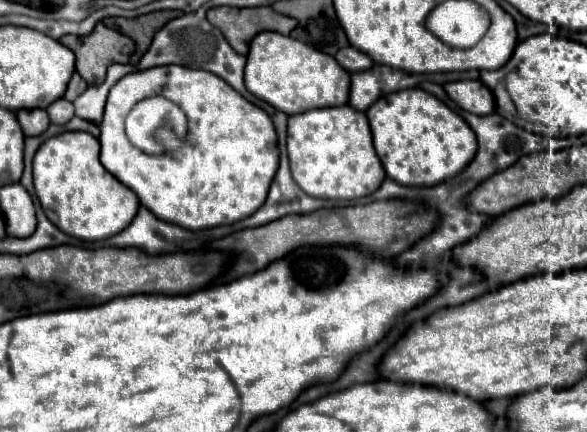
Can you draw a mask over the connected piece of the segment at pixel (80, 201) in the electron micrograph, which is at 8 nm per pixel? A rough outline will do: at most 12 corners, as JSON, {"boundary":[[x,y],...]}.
{"boundary":[[66,131],[34,157],[34,189],[62,233],[102,241],[140,207]]}

